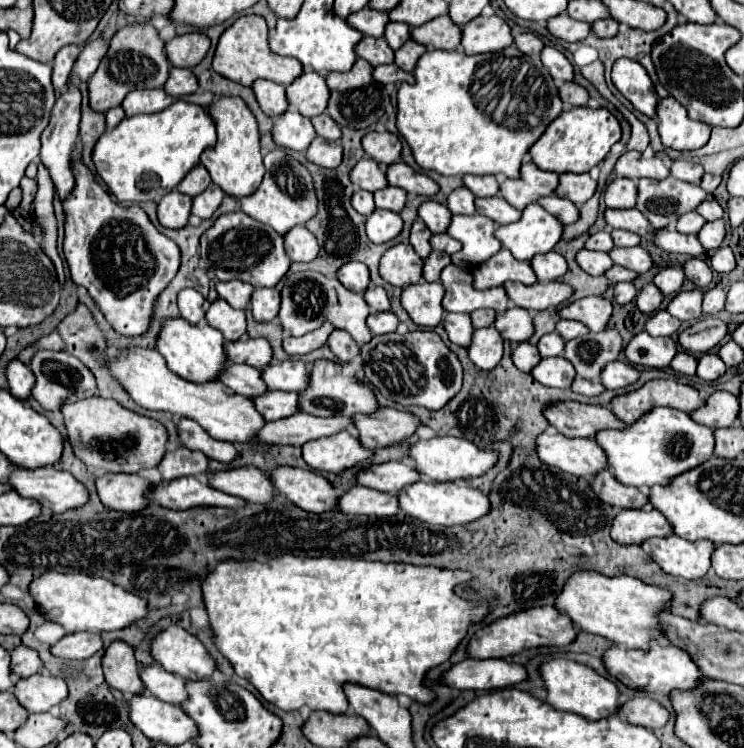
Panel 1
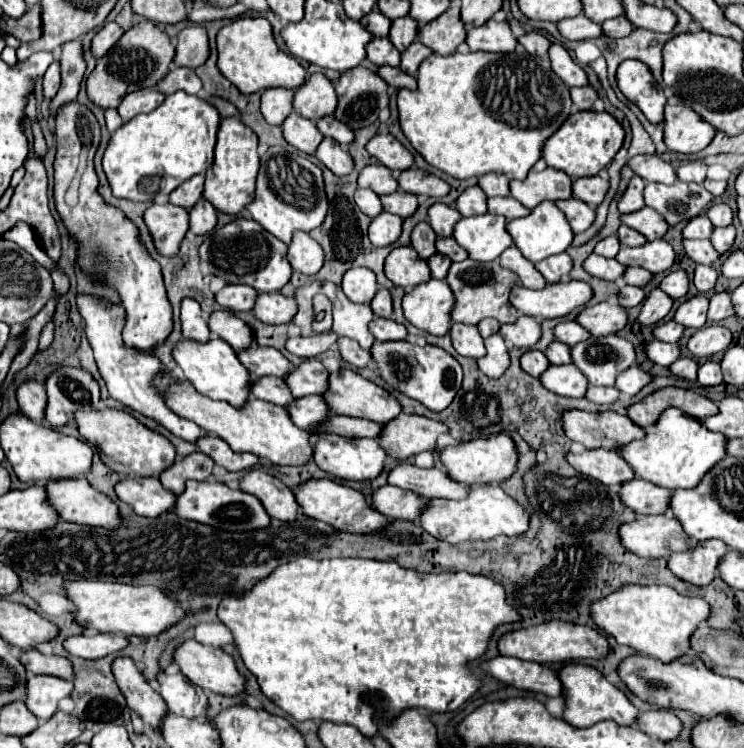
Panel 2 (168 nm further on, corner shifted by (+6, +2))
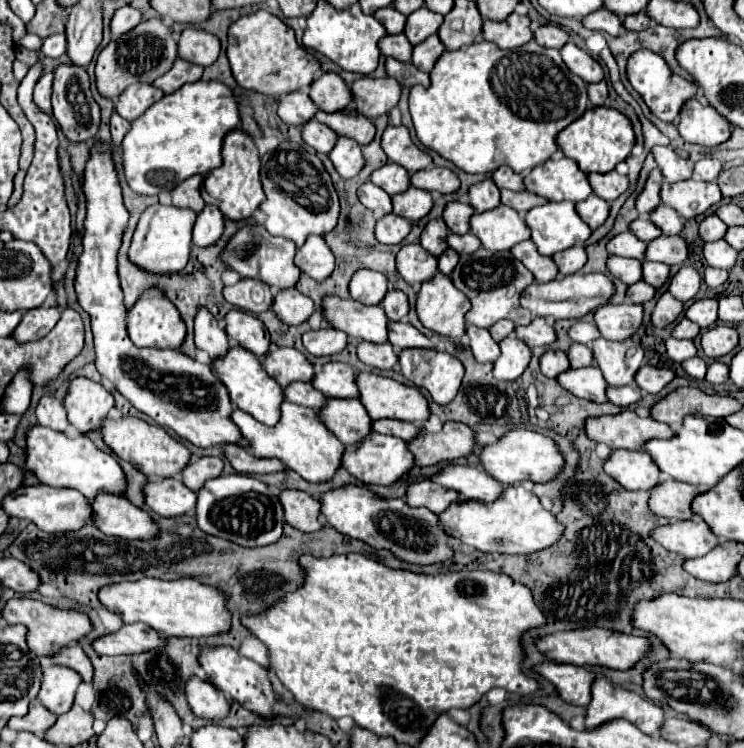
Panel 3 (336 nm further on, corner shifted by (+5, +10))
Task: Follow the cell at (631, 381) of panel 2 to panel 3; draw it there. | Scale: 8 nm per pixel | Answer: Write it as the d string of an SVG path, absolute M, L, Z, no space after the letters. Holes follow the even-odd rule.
M642 366L636 376L634 382L638 384L638 388L642 388L644 392L650 394L658 394L670 380L674 378L674 372L668 368L656 368L656 366Z

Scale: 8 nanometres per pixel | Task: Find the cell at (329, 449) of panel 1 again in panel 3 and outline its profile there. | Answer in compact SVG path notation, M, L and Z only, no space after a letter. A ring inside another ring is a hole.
M370 432L358 444L348 444L346 452L342 454L342 466L360 482L366 484L392 484L402 474L406 474L414 466L412 454L406 450L406 442L398 440L396 436L384 436Z

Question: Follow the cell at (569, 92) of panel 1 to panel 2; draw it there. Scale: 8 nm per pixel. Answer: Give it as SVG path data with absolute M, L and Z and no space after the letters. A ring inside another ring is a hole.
M583 86L583 88L573 88L571 90L571 98L577 110L591 110L593 102L597 100L597 92L591 86Z

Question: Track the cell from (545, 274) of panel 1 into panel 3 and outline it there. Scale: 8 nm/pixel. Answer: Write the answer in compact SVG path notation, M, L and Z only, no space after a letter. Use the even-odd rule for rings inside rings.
M576 244L574 248L568 248L566 252L556 252L552 260L558 266L560 274L574 274L586 264L586 252L582 244Z

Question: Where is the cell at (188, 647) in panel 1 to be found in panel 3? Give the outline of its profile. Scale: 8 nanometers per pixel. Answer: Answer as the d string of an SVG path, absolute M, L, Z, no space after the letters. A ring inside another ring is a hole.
M202 646L202 652L198 654L198 662L208 676L208 682L212 682L218 690L228 694L232 700L240 702L244 708L248 708L248 710L264 716L264 718L274 716L272 704L278 698L276 698L276 692L270 684L266 668L256 664L254 660L244 658L242 654L238 654L236 648L228 648L228 646Z

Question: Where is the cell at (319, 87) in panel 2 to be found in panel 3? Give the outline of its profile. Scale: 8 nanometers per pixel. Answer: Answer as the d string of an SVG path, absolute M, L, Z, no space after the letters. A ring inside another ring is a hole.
M324 72L310 86L310 100L324 112L344 110L352 102L348 84L334 72Z

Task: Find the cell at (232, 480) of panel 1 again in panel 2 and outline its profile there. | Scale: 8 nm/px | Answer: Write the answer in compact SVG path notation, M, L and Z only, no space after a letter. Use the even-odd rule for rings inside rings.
M249 470L241 480L241 490L263 500L263 506L271 518L277 518L281 522L297 520L299 504L295 500L295 494L275 476L269 476L263 470Z

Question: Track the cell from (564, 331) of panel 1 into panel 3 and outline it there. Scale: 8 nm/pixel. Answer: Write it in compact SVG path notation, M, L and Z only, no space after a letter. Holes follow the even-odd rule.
M576 322L574 326L570 326L570 330L568 330L568 336L574 340L574 342L580 342L580 344L590 344L590 342L594 342L598 336L600 336L600 332L598 332L598 328L596 328L596 324L592 324L592 322Z

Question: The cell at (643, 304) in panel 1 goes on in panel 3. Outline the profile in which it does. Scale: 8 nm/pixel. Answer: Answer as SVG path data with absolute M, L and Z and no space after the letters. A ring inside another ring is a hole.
M666 290L658 298L658 302L656 302L654 310L652 310L652 324L654 326L660 326L660 328L674 324L676 318L680 316L680 312L682 312L682 306L684 304L678 302L678 300L674 300L674 296L670 296L670 292Z

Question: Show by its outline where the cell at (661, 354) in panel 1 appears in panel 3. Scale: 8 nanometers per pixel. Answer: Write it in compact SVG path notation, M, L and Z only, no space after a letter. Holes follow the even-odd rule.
M668 338L668 340L666 340L666 354L668 354L674 362L682 362L682 360L686 360L686 358L696 356L696 348L694 348L692 340Z

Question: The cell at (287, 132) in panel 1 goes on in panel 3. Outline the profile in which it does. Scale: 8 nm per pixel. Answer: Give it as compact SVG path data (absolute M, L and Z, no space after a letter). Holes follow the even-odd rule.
M314 118L314 120L308 120L306 124L302 124L302 140L308 146L312 146L316 152L328 154L336 144L336 132Z

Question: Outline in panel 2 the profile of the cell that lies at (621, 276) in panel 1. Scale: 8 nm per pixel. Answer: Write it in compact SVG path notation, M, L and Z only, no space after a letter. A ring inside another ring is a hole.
M627 268L623 280L625 280L625 284L643 288L643 286L647 286L647 284L653 280L653 276L655 276L655 274L649 272L649 270L645 270L645 268Z

